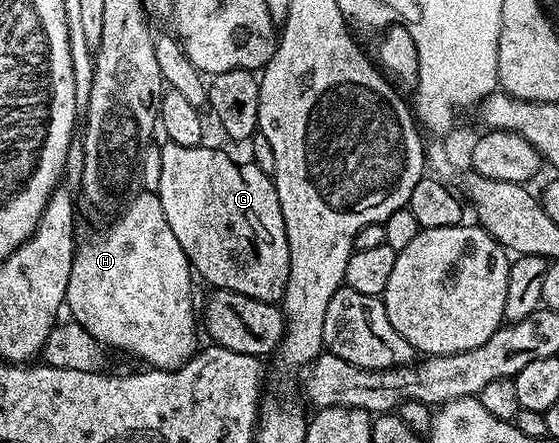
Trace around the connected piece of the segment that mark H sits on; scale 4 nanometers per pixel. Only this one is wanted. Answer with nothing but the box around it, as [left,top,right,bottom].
[65,192,198,369]

